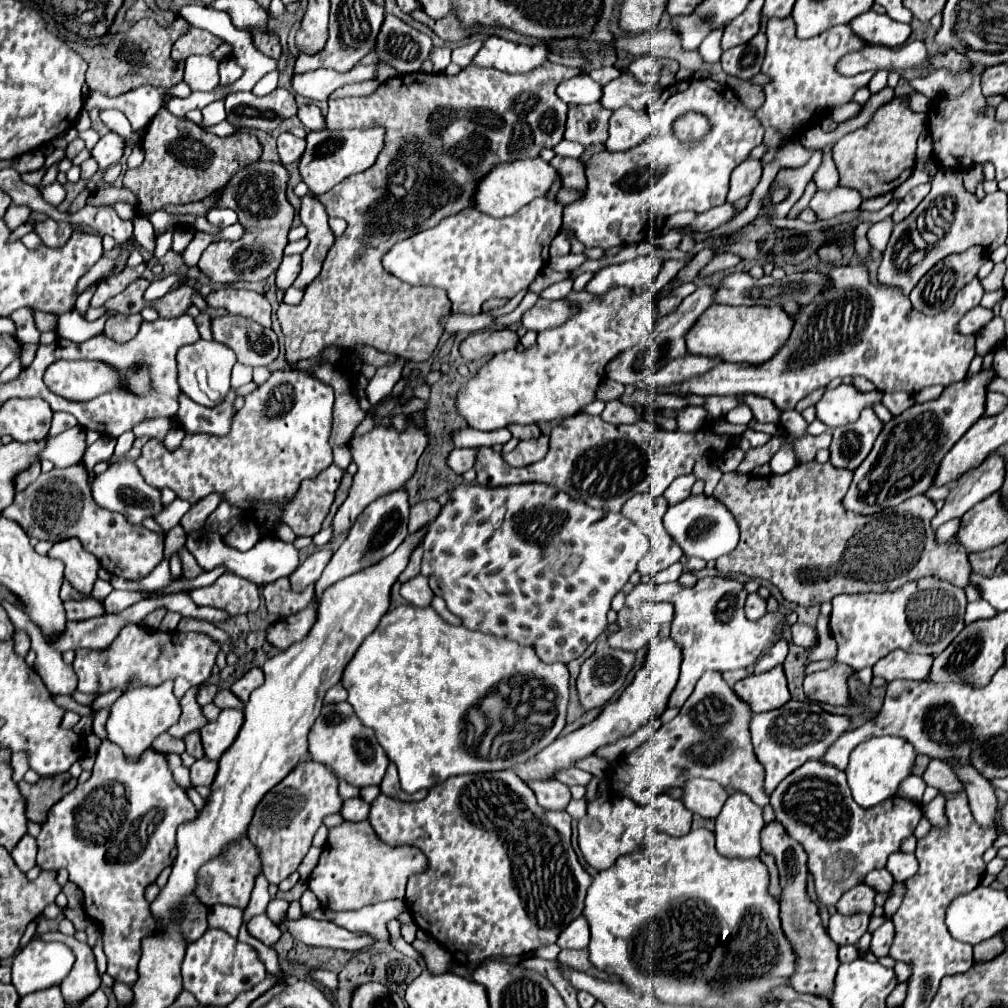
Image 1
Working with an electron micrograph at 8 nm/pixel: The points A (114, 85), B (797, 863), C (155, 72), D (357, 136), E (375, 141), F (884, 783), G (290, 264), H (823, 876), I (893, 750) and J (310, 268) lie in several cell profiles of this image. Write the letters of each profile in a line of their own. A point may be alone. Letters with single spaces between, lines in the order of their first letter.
A C
B
D E
F I
G
H
J

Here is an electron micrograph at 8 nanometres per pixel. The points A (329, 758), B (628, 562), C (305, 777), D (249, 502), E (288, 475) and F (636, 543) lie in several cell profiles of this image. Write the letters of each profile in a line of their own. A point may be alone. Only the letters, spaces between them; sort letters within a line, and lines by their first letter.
A
B F
C
D E

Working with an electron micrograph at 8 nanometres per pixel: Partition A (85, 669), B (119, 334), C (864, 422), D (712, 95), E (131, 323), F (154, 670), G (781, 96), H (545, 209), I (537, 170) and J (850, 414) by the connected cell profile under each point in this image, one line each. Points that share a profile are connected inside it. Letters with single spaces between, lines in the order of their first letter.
A F
B E
C
D
G
H
I
J

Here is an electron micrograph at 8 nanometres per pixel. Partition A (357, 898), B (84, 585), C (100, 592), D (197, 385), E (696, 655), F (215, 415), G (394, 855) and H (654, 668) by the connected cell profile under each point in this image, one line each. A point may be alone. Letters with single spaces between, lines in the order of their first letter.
A G
B
C
D
E
F
H

